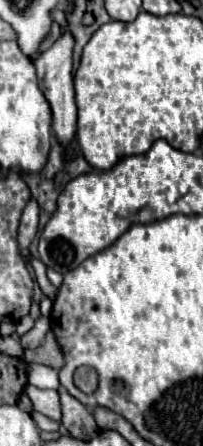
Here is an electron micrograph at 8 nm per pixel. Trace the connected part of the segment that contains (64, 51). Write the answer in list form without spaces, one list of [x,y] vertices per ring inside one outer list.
[[[65,29],[55,39],[55,43],[35,59],[39,87],[45,93],[53,111],[53,131],[59,143],[63,145],[67,145],[73,139],[75,125],[77,125],[77,107],[75,107],[75,91],[73,91],[73,75],[71,75],[73,73],[73,47],[75,47],[75,37],[69,29]]]

